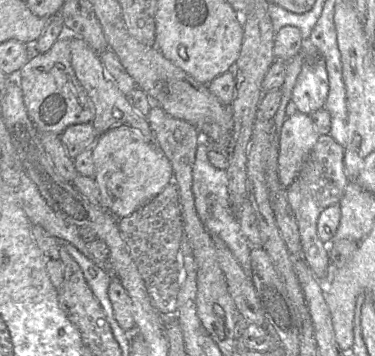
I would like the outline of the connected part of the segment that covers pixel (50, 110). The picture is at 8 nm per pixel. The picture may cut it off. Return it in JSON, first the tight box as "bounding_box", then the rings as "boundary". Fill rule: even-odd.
{"bounding_box":[17,37,94,135],"boundary":[[[70,37],[58,38],[52,47],[29,59],[17,74],[23,100],[37,131],[61,135],[69,126],[92,123],[94,109],[71,65]]]}

